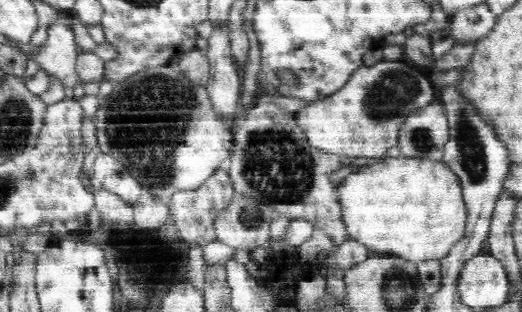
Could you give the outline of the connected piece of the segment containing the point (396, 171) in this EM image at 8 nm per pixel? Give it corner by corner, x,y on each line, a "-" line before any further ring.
386,155
373,165
358,168
359,171
349,173
335,187
347,240
361,243
371,255
387,254
418,262
443,259
464,237
467,214
461,187
456,176
441,161

